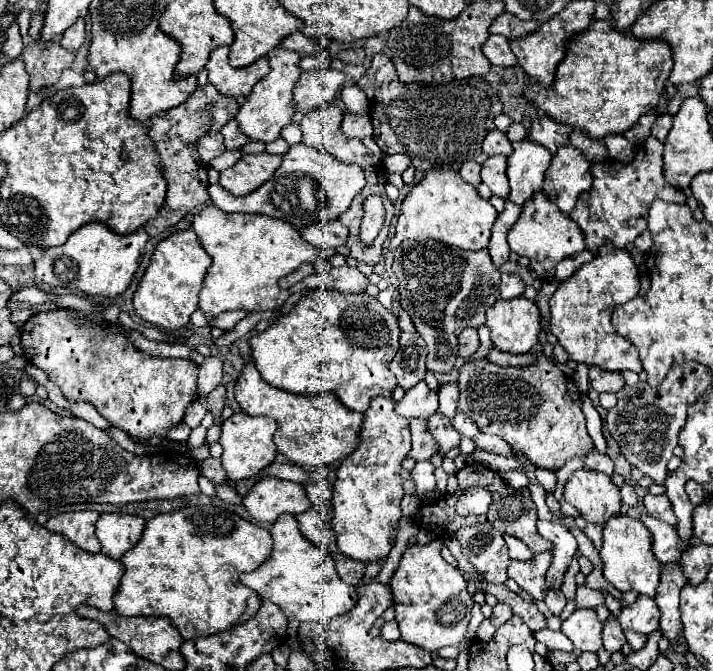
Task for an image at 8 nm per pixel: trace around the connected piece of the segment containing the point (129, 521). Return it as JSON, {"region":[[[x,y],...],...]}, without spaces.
{"region":[[[102,513],[96,521],[96,537],[102,545],[102,553],[112,559],[120,559],[142,537],[144,517]]]}

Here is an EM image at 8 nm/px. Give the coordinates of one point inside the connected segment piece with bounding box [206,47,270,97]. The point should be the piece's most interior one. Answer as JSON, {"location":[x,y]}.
{"location":[231,82]}

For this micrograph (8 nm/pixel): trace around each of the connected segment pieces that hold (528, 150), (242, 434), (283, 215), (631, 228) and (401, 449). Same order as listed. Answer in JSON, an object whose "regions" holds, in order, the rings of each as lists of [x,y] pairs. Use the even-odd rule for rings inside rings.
{"regions":[[[[514,141],[512,143],[512,155],[508,155],[508,169],[506,175],[510,179],[510,201],[516,201],[518,205],[524,205],[532,193],[542,189],[544,171],[550,165],[552,153],[530,141]]],[[[234,413],[230,419],[224,421],[222,437],[220,437],[220,445],[224,449],[222,465],[224,465],[230,479],[234,479],[234,481],[250,479],[274,463],[274,457],[276,457],[276,445],[272,441],[274,431],[276,431],[276,423],[266,417],[252,417],[246,413]]],[[[298,143],[288,149],[282,165],[276,169],[270,181],[266,181],[262,187],[248,193],[246,197],[232,197],[220,185],[210,185],[208,193],[212,203],[222,211],[260,213],[286,221],[294,229],[306,229],[310,225],[338,219],[350,207],[354,195],[358,195],[364,189],[364,185],[364,171],[360,167],[338,161],[326,151],[316,151],[304,143]]],[[[648,137],[642,149],[636,153],[634,161],[628,165],[620,165],[618,161],[602,161],[592,165],[594,183],[590,191],[580,193],[574,211],[570,217],[578,223],[584,233],[584,243],[590,253],[598,253],[598,247],[604,243],[612,243],[624,249],[646,229],[646,215],[650,203],[658,197],[670,203],[686,203],[686,197],[680,189],[666,183],[662,175],[662,151],[664,145],[656,137]]],[[[374,397],[370,401],[370,409],[366,411],[366,419],[360,433],[360,445],[358,449],[348,455],[342,465],[338,467],[338,479],[334,483],[334,519],[332,527],[338,537],[338,551],[354,561],[372,563],[372,561],[384,561],[394,547],[396,541],[396,529],[398,521],[402,517],[400,501],[402,501],[402,461],[408,455],[412,441],[410,441],[410,427],[408,419],[398,415],[394,411],[394,401],[390,397]]]]}

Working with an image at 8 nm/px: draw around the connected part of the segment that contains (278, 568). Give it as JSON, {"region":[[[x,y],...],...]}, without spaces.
{"region":[[[280,515],[270,529],[274,539],[272,555],[252,573],[240,575],[240,581],[254,589],[262,599],[276,603],[290,621],[328,621],[342,613],[348,613],[356,601],[358,591],[354,585],[344,583],[338,573],[330,553],[310,539],[306,539],[294,515]]]}

